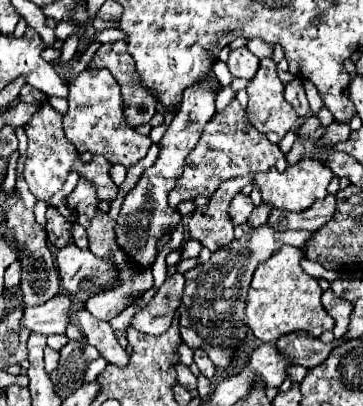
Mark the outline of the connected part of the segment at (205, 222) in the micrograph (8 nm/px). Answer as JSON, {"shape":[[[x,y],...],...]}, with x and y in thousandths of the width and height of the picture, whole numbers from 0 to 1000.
{"shape":[[[700,424],[689,433],[656,433],[645,443],[617,443],[601,468],[590,473],[579,502],[540,512],[534,527],[518,542],[518,576],[534,591],[551,591],[579,621],[595,621],[601,611],[634,601],[645,591],[639,581],[639,552],[634,552],[634,493],[667,473],[678,453],[700,448]]]}

